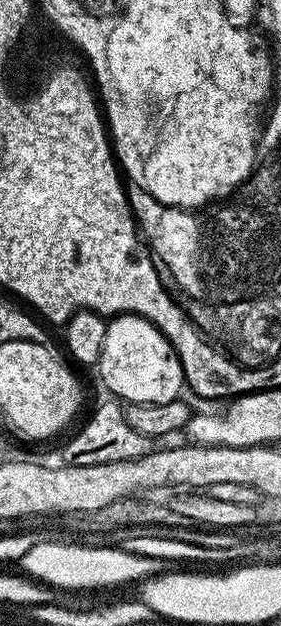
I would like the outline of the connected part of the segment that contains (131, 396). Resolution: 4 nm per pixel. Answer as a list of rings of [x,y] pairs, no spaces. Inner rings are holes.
[[[135,313],[114,316],[105,326],[103,351],[99,362],[101,381],[110,389],[114,398],[125,403],[171,403],[182,396],[183,374],[181,361],[173,351],[173,344],[159,332],[145,317]]]

